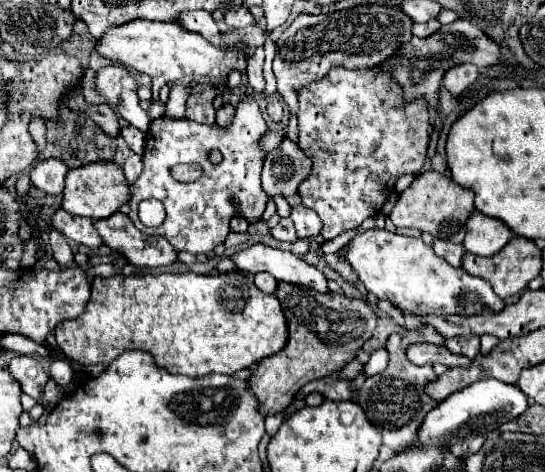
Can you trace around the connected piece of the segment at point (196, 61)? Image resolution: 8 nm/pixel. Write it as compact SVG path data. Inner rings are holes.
M137 18L135 22L127 22L127 26L107 30L107 34L97 40L95 50L103 58L119 62L125 68L149 74L153 80L152 100L159 100L159 88L163 84L173 84L185 76L207 76L223 80L235 68L239 72L245 72L245 52L241 52L241 48L217 48L207 40L199 38L199 34L169 22L151 22Z

